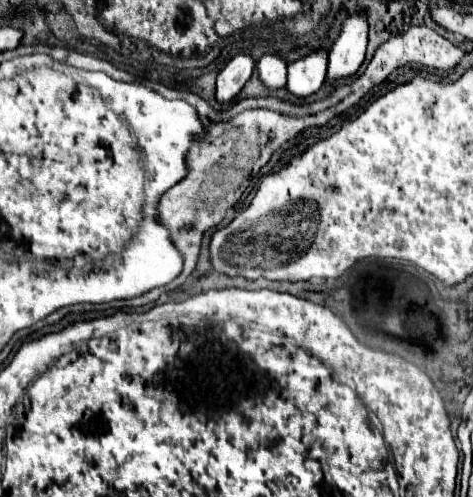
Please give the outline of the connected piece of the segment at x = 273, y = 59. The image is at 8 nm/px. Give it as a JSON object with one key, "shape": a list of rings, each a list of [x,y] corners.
{"shape":[[[277,53],[263,55],[257,63],[257,69],[259,69],[261,81],[271,89],[279,89],[287,81],[287,61]]]}

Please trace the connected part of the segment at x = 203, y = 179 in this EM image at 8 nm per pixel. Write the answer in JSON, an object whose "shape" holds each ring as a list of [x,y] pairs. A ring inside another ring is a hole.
{"shape":[[[341,101],[337,105],[325,109],[325,111],[319,111],[315,115],[307,115],[307,117],[281,115],[273,109],[249,109],[249,111],[243,111],[239,115],[231,117],[229,121],[215,123],[215,127],[207,125],[209,133],[189,151],[189,157],[187,157],[189,175],[181,183],[177,183],[173,189],[169,189],[161,197],[161,203],[159,203],[161,223],[171,231],[175,245],[183,253],[183,259],[185,259],[183,271],[177,277],[177,281],[169,283],[167,287],[157,287],[139,299],[121,301],[121,303],[127,307],[141,307],[141,305],[157,301],[161,293],[167,293],[167,291],[181,287],[197,265],[203,233],[207,229],[215,227],[223,219],[225,211],[229,207],[233,207],[233,203],[243,195],[243,191],[249,185],[247,177],[251,179],[253,175],[257,175],[259,169],[271,159],[273,151],[277,147],[281,147],[285,141],[299,135],[307,127],[325,125],[331,117],[337,115],[335,109],[339,105],[341,105]]]}

